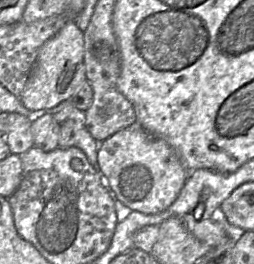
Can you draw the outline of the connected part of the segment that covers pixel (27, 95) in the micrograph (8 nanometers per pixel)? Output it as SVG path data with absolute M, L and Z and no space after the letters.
M69 20L39 49L33 69L19 98L30 111L51 109L63 101L70 100L86 80L84 33L78 28L75 20Z

